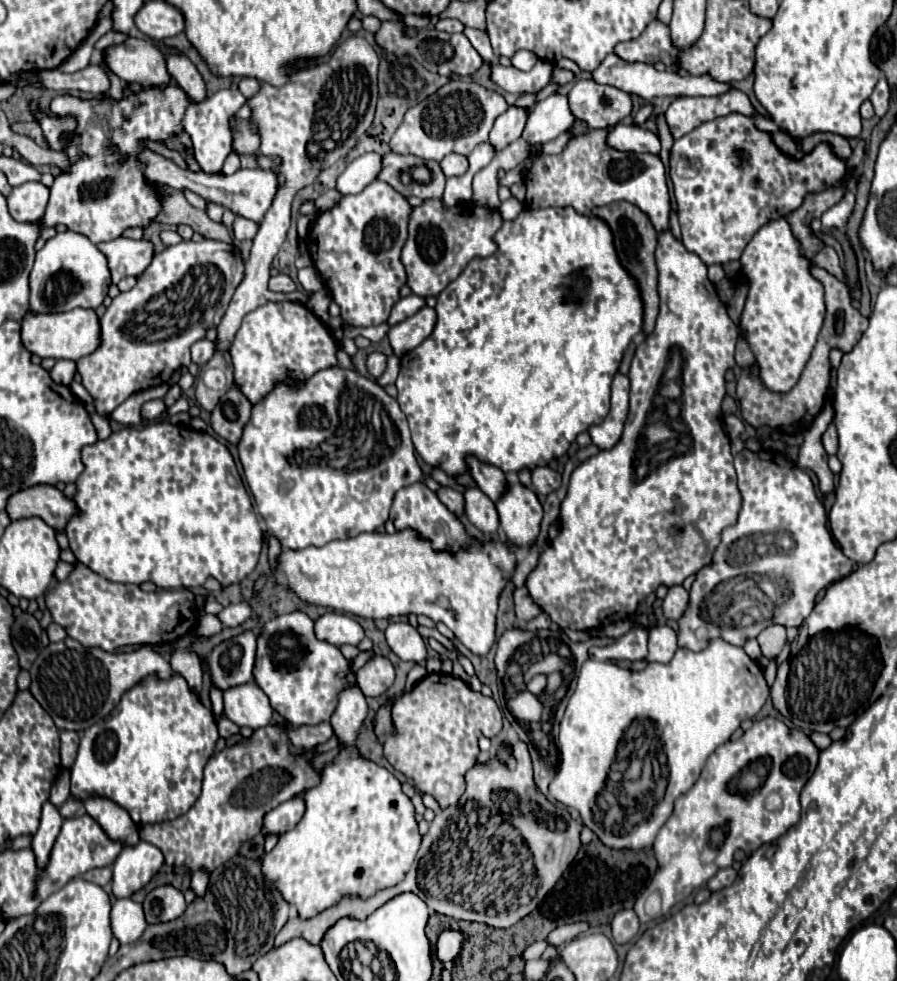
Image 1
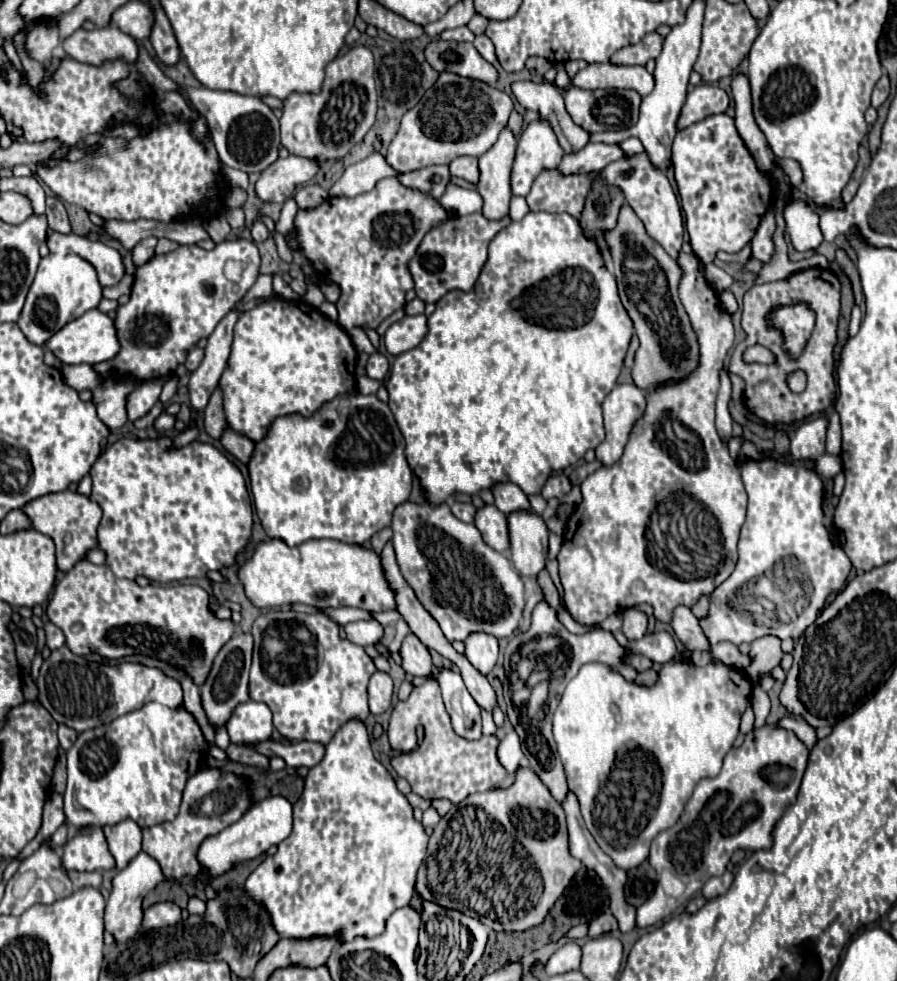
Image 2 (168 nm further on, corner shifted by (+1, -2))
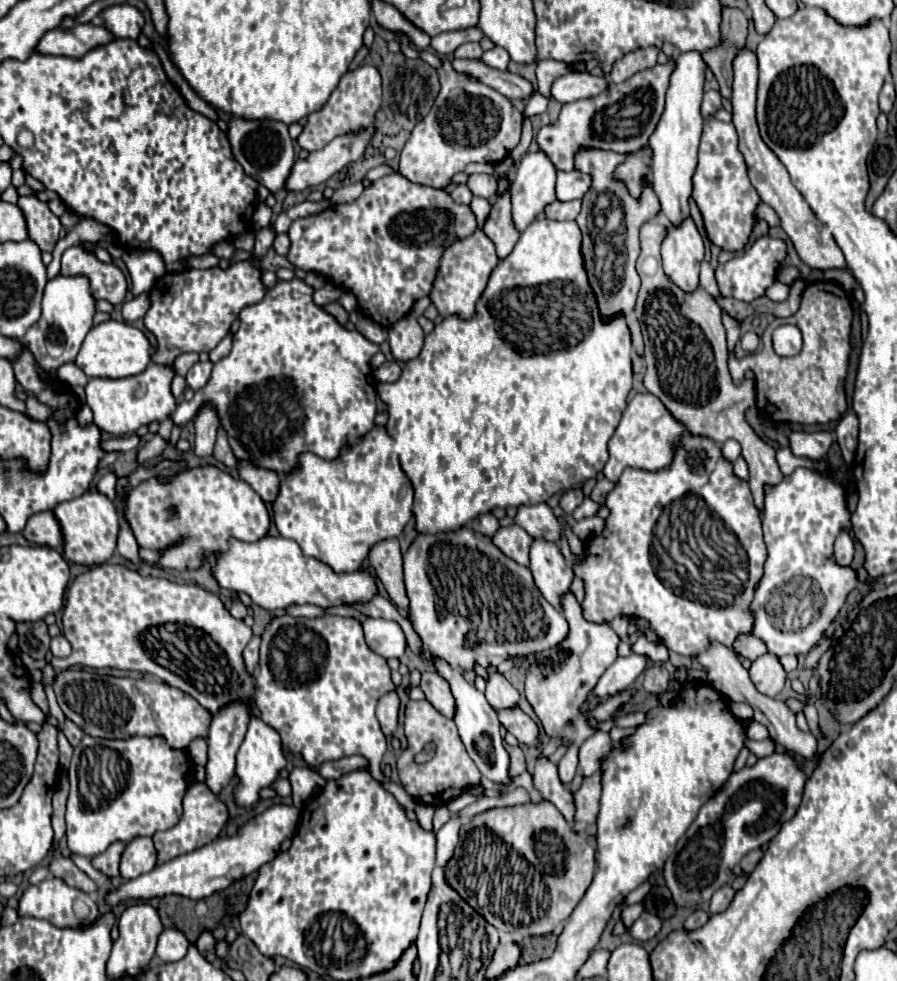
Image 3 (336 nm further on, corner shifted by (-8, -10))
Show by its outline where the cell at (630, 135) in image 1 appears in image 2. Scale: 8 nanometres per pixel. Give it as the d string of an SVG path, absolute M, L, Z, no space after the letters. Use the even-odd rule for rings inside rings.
M587 144L583 150L563 156L559 170L561 174L575 174L575 172L593 172L593 170L601 170L603 166L607 166L609 162L615 162L619 158L623 158L625 152L621 152L619 144Z

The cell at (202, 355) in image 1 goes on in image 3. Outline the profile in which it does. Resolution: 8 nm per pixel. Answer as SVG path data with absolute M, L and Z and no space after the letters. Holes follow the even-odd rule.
M198 362L194 364L188 374L186 374L186 384L192 390L200 390L206 386L206 382L210 380L210 372L212 372L212 362Z

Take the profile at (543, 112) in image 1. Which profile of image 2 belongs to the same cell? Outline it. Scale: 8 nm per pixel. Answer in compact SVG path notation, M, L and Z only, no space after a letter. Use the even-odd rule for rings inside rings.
M545 118L531 122L519 138L515 164L511 172L511 190L515 196L527 196L535 176L543 168L557 168L563 158L563 148L559 146L553 128L545 124Z

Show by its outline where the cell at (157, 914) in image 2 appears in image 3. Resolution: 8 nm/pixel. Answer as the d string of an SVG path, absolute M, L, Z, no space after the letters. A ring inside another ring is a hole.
M166 928L160 934L156 956L162 962L178 962L178 960L182 960L186 956L186 952L188 952L188 940L180 930Z

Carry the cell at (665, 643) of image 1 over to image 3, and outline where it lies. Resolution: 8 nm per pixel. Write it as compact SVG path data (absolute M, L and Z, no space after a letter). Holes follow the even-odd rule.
M630 654L626 658L618 658L598 680L592 694L600 700L614 696L624 688L628 688L644 672L644 668L646 668L646 656Z

